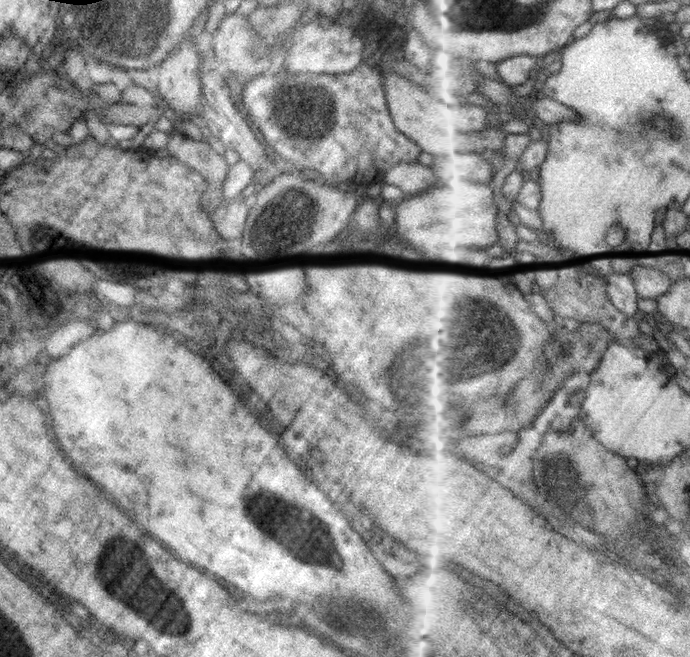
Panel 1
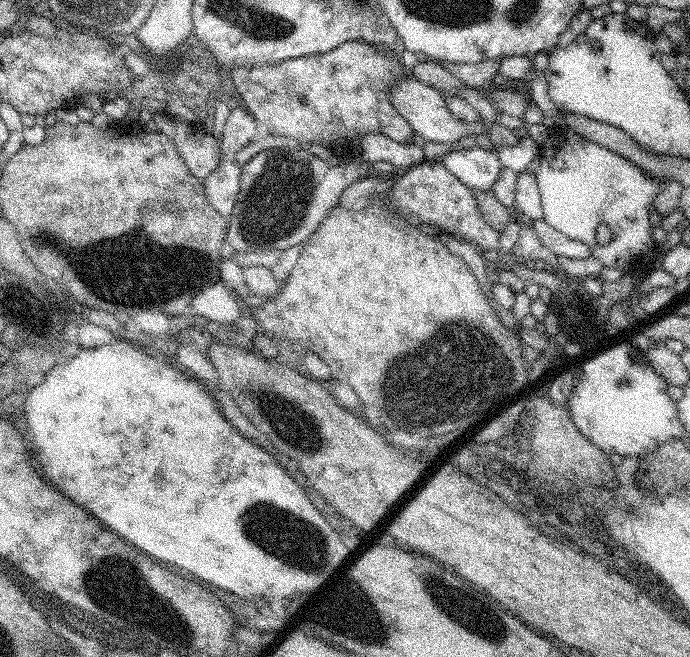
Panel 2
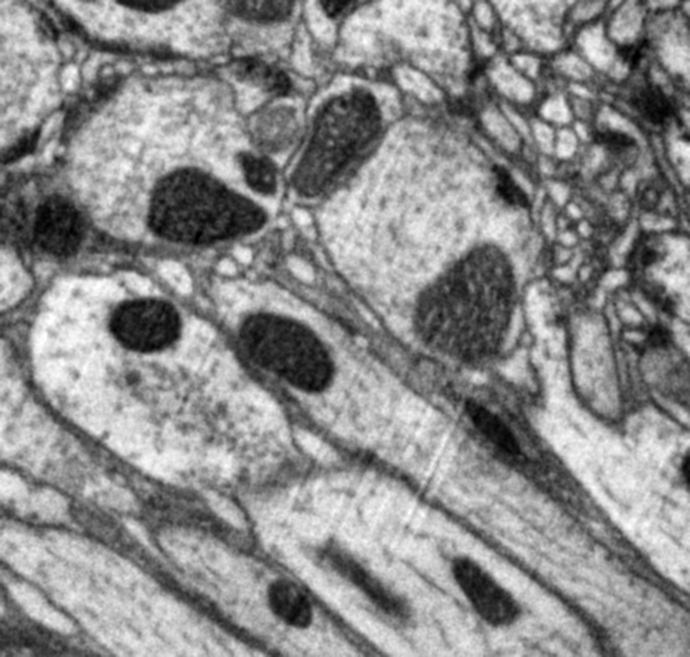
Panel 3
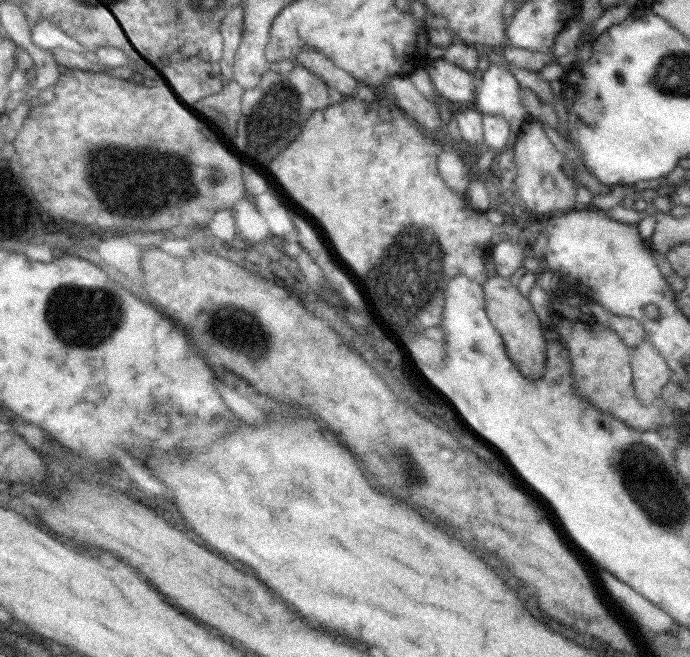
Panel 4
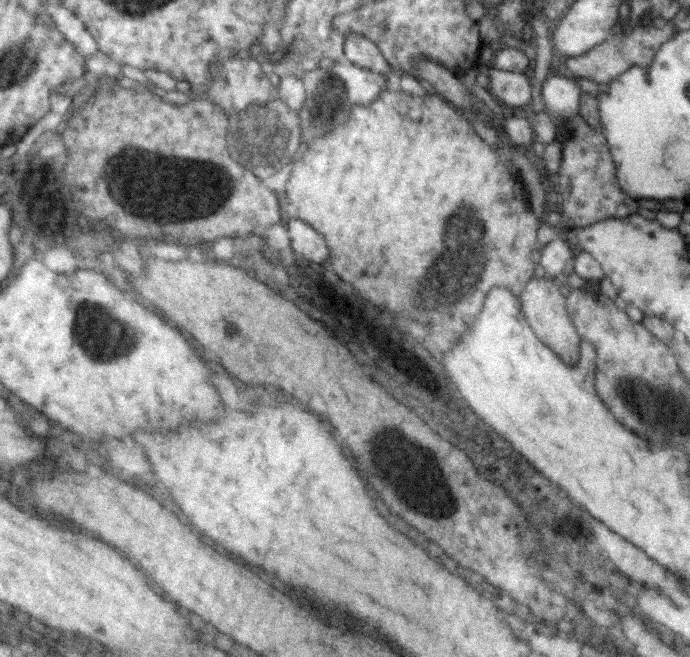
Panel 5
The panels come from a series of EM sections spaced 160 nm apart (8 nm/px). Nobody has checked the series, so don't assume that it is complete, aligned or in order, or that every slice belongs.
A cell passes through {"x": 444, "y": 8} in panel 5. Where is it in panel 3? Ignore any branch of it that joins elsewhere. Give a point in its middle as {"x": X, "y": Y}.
{"x": 419, "y": 26}

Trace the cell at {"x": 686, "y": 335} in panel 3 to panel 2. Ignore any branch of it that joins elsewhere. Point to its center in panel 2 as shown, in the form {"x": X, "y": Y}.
{"x": 661, "y": 359}

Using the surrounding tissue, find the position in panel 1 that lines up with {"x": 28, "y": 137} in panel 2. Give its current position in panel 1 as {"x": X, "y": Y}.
{"x": 47, "y": 155}

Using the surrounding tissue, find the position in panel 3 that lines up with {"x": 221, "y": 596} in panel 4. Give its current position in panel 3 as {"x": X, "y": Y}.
{"x": 267, "y": 607}

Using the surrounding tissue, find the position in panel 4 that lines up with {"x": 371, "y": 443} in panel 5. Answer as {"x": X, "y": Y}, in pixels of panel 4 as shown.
{"x": 348, "y": 422}

